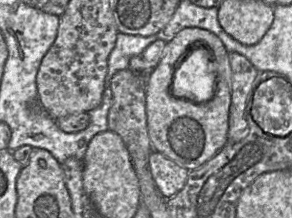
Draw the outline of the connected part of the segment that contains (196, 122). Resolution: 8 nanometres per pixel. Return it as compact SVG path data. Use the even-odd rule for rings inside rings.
M184 28L166 43L156 67L146 76L147 129L153 151L178 163L189 171L214 157L228 142L228 120L231 104L232 70L222 41L201 28ZM204 50L217 69L217 87L211 100L194 103L172 94L174 72L193 51ZM211 54L211 55L210 55Z

